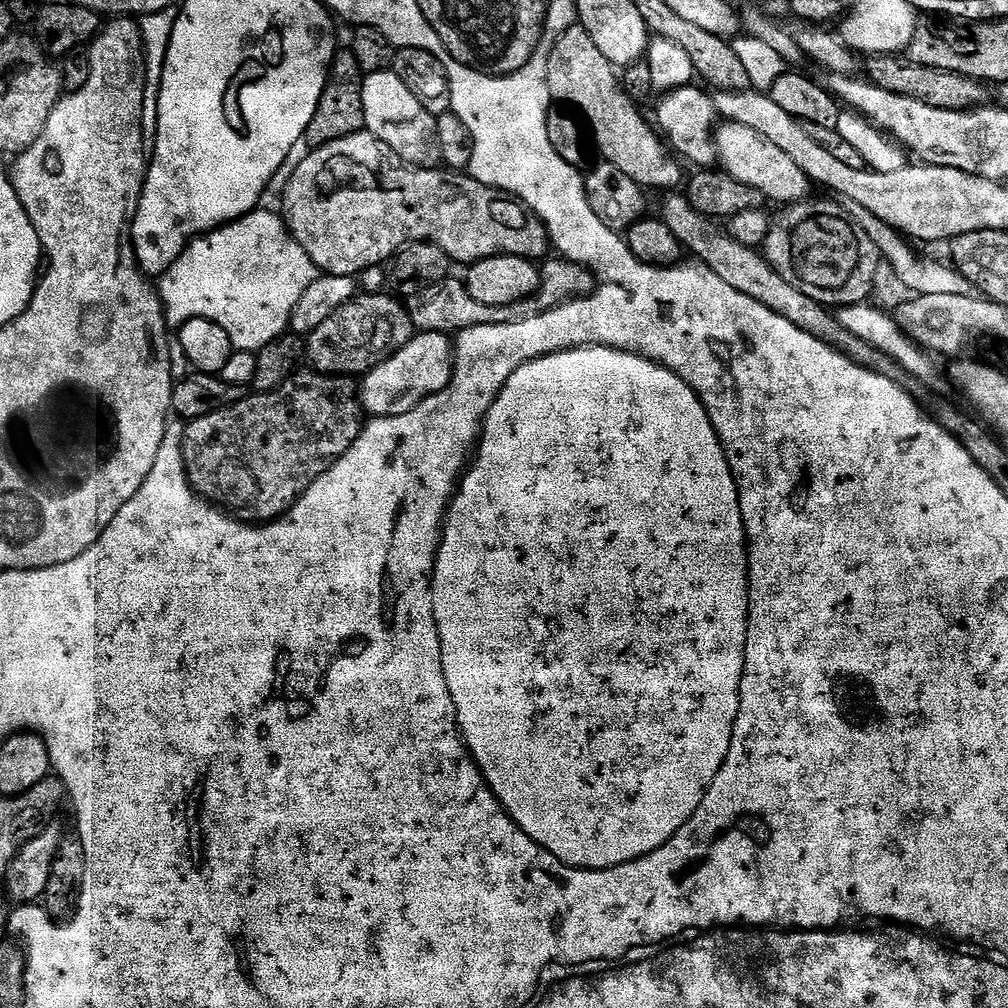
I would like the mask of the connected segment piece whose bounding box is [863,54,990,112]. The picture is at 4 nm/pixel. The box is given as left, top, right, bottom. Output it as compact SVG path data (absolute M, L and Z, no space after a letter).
M900 54L869 56L863 62L865 63L863 75L869 83L893 94L917 99L918 102L924 102L926 106L938 107L940 110L967 112L985 107L990 100L990 92L987 92L989 89L981 81L972 80L962 74L954 74L950 70L934 70L934 66L922 66Z

